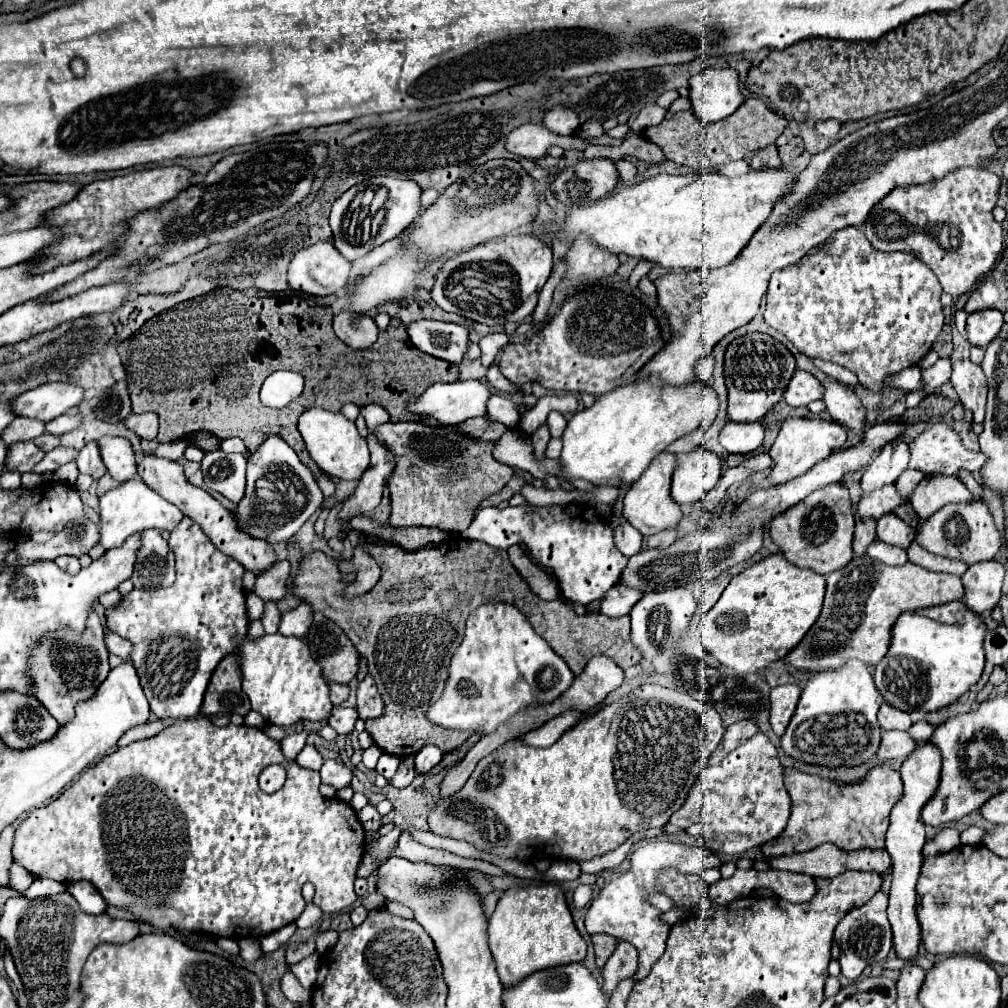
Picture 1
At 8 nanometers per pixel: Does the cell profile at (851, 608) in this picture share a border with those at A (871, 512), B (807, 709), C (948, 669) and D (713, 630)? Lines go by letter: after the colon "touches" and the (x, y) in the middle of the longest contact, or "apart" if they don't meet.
A: apart
B: touches (843, 665)
C: touches (911, 610)
D: touches (812, 624)

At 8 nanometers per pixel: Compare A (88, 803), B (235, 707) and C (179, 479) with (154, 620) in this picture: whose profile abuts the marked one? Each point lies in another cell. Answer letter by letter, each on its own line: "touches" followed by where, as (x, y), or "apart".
A: touches (185, 718)
B: touches (210, 678)
C: touches (213, 543)

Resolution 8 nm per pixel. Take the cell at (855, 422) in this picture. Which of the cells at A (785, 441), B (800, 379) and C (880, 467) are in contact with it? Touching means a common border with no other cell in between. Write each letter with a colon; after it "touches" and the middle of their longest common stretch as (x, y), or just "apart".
A: touches (841, 424)
B: touches (823, 391)
C: apart

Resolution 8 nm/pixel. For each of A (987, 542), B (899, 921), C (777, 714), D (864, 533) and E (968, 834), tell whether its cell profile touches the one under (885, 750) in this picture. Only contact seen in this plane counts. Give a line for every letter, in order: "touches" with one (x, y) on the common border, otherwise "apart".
A: apart
B: touches (912, 752)
C: apart
D: apart
E: apart

